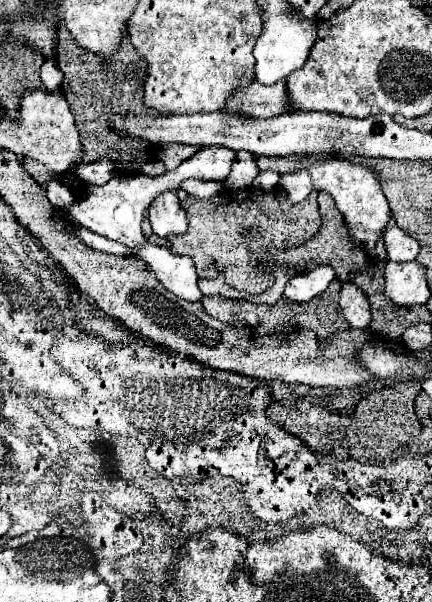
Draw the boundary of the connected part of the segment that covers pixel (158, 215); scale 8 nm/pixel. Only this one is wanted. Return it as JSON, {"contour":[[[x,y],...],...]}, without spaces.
{"contour":[[[161,192],[149,206],[151,230],[157,236],[183,234],[187,230],[187,214],[181,208],[181,202],[175,192]]]}

